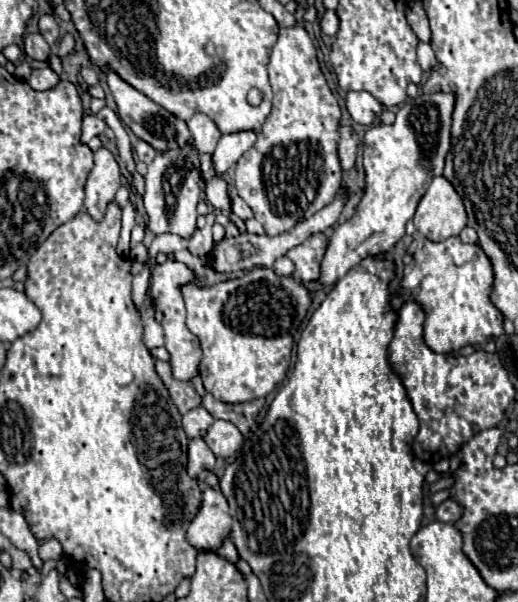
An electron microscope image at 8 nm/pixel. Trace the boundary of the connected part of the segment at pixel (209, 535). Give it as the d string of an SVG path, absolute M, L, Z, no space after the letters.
M208 487L202 493L200 509L188 527L186 541L198 551L212 551L230 537L230 531L232 517L228 513L228 503L220 491Z

